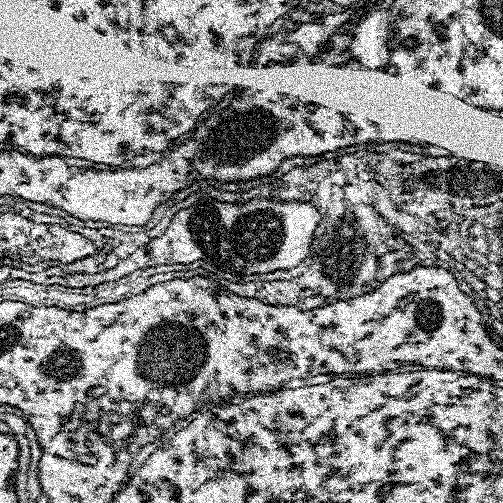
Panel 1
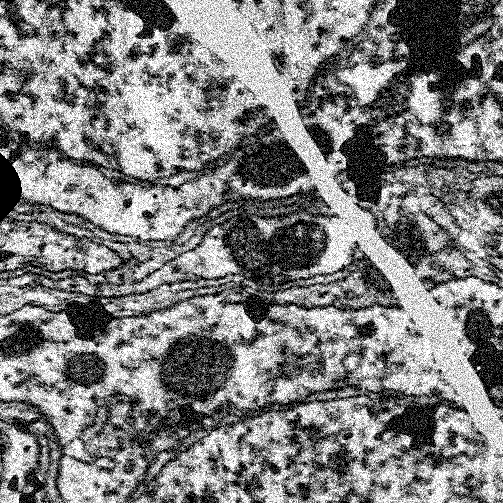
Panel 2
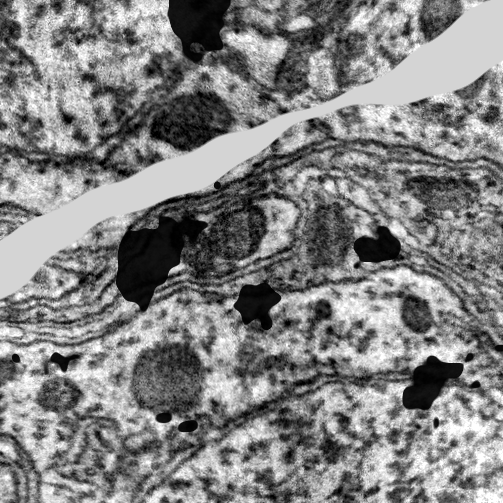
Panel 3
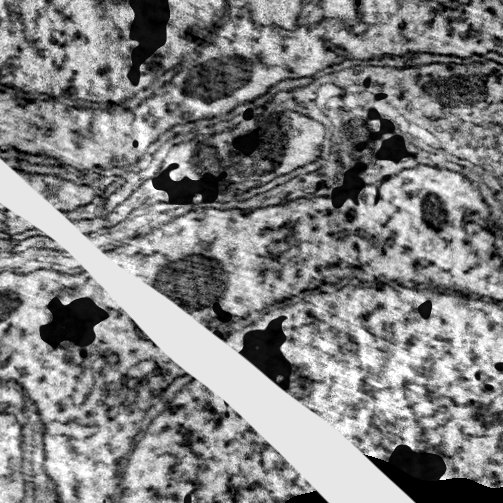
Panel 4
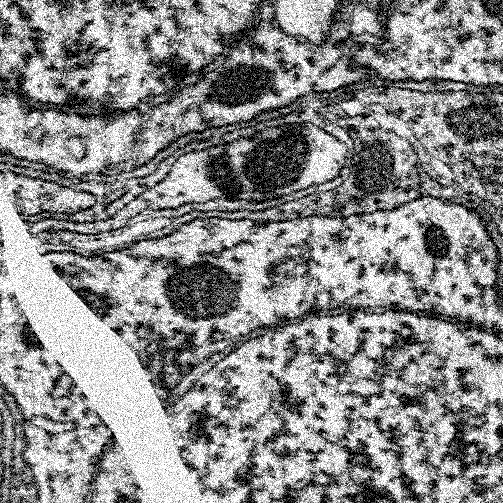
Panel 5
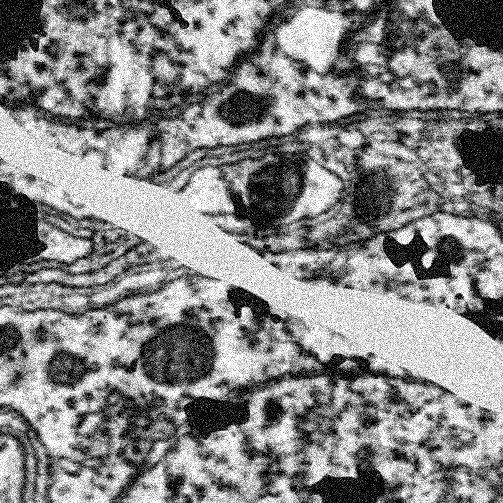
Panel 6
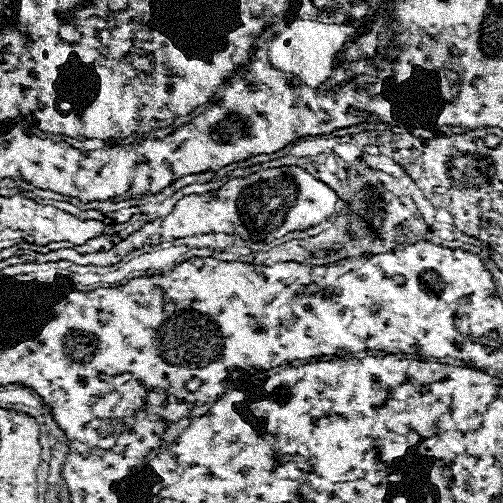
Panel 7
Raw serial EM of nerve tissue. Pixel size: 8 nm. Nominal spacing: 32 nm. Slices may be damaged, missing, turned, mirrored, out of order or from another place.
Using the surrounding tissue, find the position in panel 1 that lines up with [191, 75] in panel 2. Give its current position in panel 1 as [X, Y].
[160, 30]

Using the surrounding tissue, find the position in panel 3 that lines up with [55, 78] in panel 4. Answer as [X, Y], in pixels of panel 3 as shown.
[18, 129]

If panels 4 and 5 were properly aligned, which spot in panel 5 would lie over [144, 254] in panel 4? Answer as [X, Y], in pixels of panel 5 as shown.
[151, 258]

